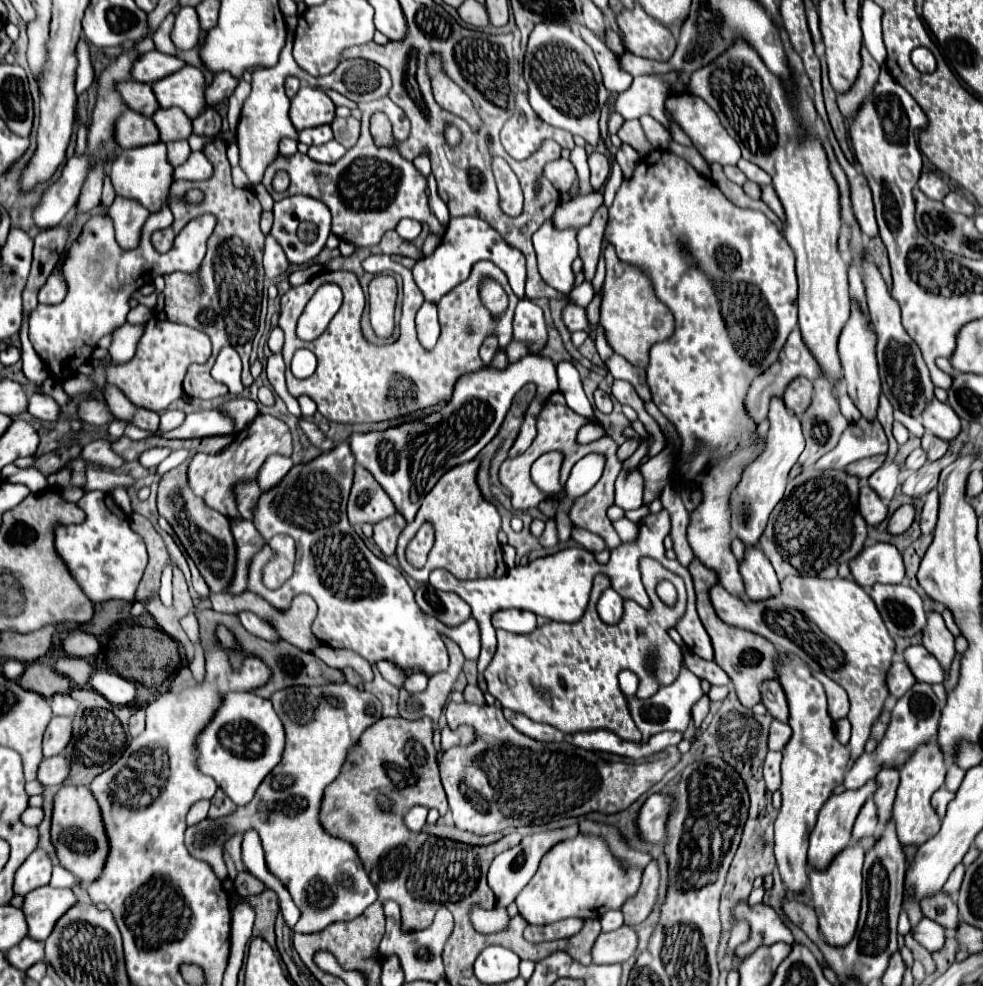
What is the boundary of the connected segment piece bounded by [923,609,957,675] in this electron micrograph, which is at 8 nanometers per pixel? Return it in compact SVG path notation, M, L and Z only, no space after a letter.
M927 609L927 627L923 629L923 647L941 663L941 667L949 675L951 661L957 655L955 637L945 627L943 617L929 609Z

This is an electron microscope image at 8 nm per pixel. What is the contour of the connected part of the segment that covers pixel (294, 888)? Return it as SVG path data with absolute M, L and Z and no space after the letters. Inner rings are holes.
M347 681L315 687L287 687L273 693L271 703L285 727L285 753L281 757L281 765L277 765L277 769L273 769L273 773L269 773L269 777L265 777L265 781L257 787L253 801L245 807L235 809L233 835L247 833L249 829L255 829L259 833L267 869L285 885L285 889L291 893L295 905L301 911L299 933L317 933L331 923L359 917L361 911L365 911L373 901L377 901L377 891L369 881L355 847L347 841L331 837L319 825L319 803L325 787L339 775L347 749L357 743L357 739L369 725L381 719L383 705L373 693L359 691L357 687L351 687ZM297 699L319 701L315 701L315 705L303 705L303 711L299 713Z

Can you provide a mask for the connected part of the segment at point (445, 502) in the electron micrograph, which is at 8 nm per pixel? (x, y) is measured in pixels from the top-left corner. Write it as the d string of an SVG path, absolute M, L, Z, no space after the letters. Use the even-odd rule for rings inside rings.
M469 461L467 465L453 467L449 473L445 473L445 475L437 481L437 485L427 493L427 497L425 497L425 501L423 501L423 505L421 505L421 509L417 512L413 522L408 524L401 532L395 552L397 561L399 561L399 567L401 567L407 575L411 575L415 581L427 583L429 573L431 573L433 569L447 569L447 571L451 571L457 579L501 577L501 575L507 571L507 567L505 567L505 563L503 563L503 551L501 551L501 545L499 545L499 541L497 541L497 531L501 529L501 517L499 517L497 509L495 509L489 501L483 499L479 487L477 487L477 483L475 483L477 467L479 467L477 461ZM425 521L431 523L431 527L433 527L433 531L435 531L435 543L433 543L433 549L431 549L431 553L429 553L429 559L427 559L425 567L423 567L423 569L415 569L415 567L411 567L411 565L407 563L405 551L409 541L414 537L419 527L424 524Z

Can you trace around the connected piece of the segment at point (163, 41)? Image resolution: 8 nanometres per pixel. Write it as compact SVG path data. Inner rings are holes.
M171 15L169 21L163 21L163 23L157 27L155 35L153 35L155 49L161 51L161 53L167 53L167 55L175 55L175 53L177 53L173 41L171 41L171 37L169 37L169 31L171 31L171 27L173 27L173 21L175 21L175 17Z

